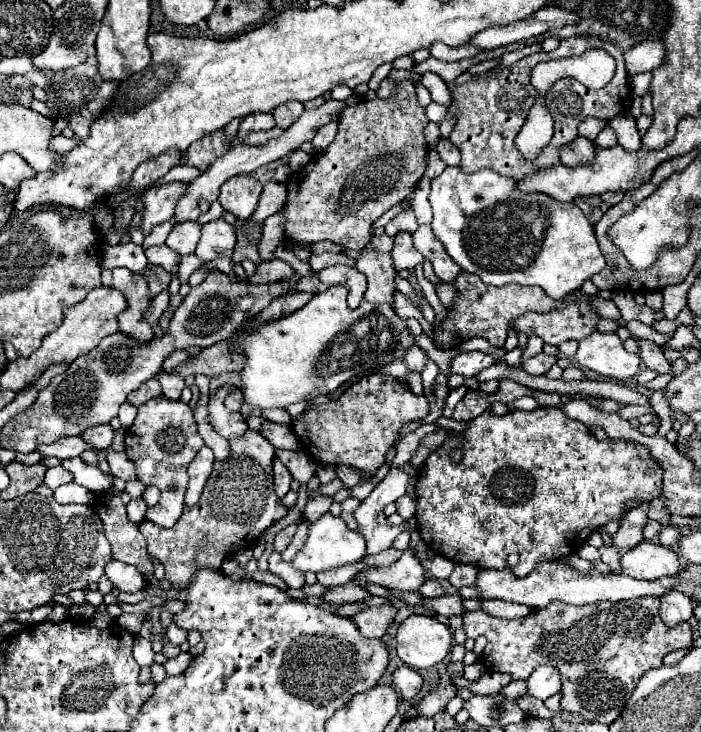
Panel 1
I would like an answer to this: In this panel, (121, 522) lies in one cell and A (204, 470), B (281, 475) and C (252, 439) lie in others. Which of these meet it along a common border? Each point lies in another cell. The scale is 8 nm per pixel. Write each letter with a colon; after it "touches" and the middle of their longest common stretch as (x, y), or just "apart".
A: apart
B: apart
C: touches (145, 540)

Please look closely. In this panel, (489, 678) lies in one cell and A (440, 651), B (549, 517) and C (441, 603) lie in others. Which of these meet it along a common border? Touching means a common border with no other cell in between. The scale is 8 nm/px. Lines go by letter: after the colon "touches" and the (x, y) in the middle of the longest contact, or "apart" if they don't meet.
A: apart
B: apart
C: apart

